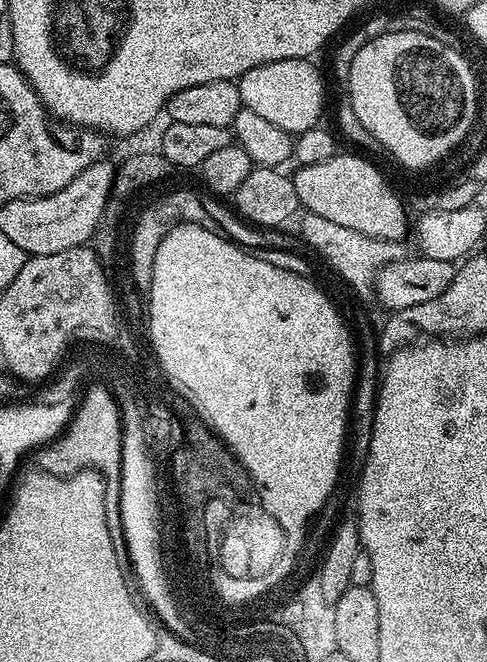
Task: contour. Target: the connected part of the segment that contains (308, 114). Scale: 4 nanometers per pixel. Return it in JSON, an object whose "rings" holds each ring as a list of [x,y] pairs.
{"rings":[[[308,58],[283,60],[246,70],[238,81],[241,105],[267,118],[273,126],[293,134],[317,127],[321,123],[320,111],[324,108],[324,80],[312,63]]]}

